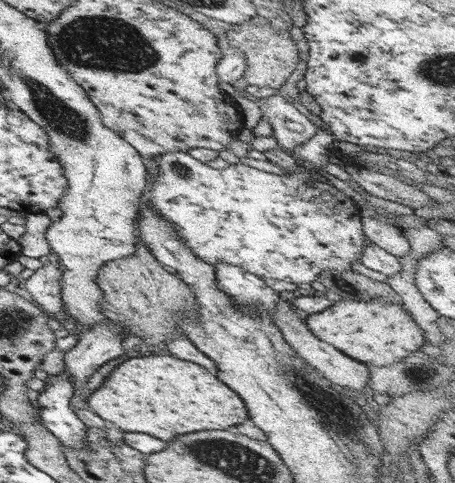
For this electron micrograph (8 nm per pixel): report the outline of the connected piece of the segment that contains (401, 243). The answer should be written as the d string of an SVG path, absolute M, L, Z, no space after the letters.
M361 217L360 225L365 239L375 243L386 253L399 258L408 252L408 241L396 226L370 217Z

